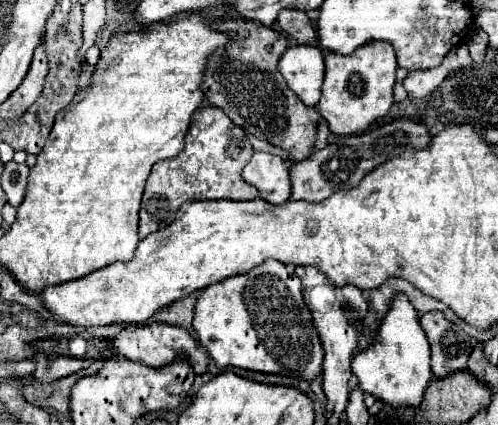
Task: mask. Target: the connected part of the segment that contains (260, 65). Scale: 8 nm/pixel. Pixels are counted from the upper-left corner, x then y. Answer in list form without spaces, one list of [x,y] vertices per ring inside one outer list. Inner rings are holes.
[[[225,19],[217,29],[231,33],[237,43],[209,59],[203,81],[207,99],[215,107],[221,107],[227,117],[247,133],[285,149],[289,153],[289,163],[305,161],[315,151],[319,113],[317,107],[307,107],[287,87],[277,69],[277,61],[287,49],[287,37],[271,27],[255,25],[249,19]]]

